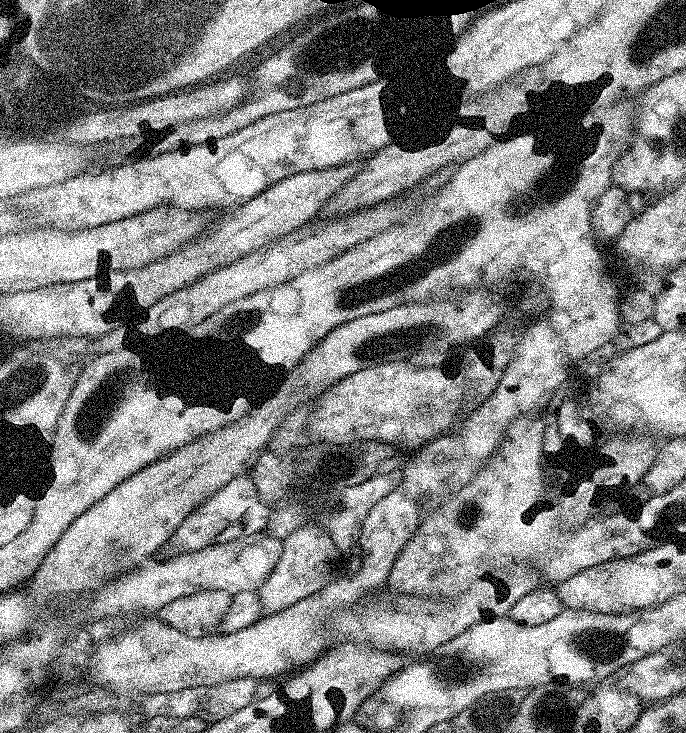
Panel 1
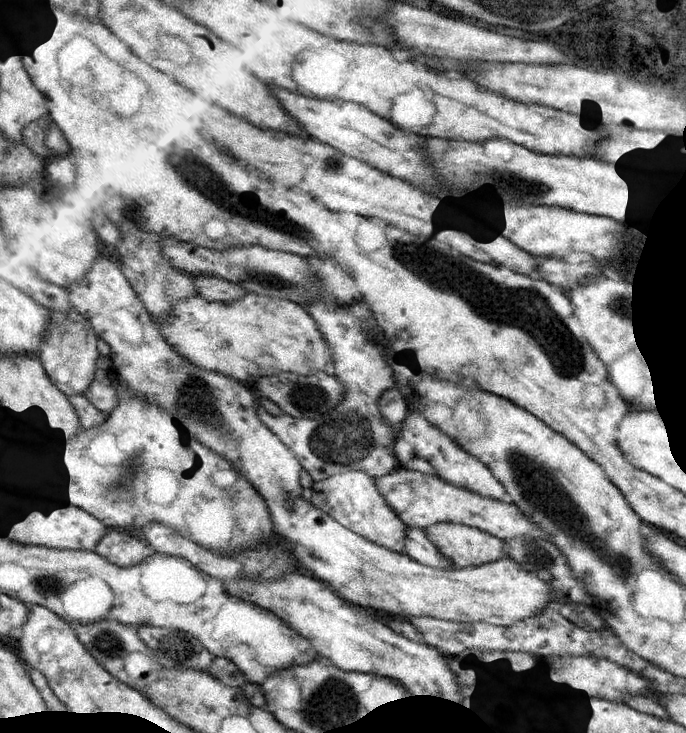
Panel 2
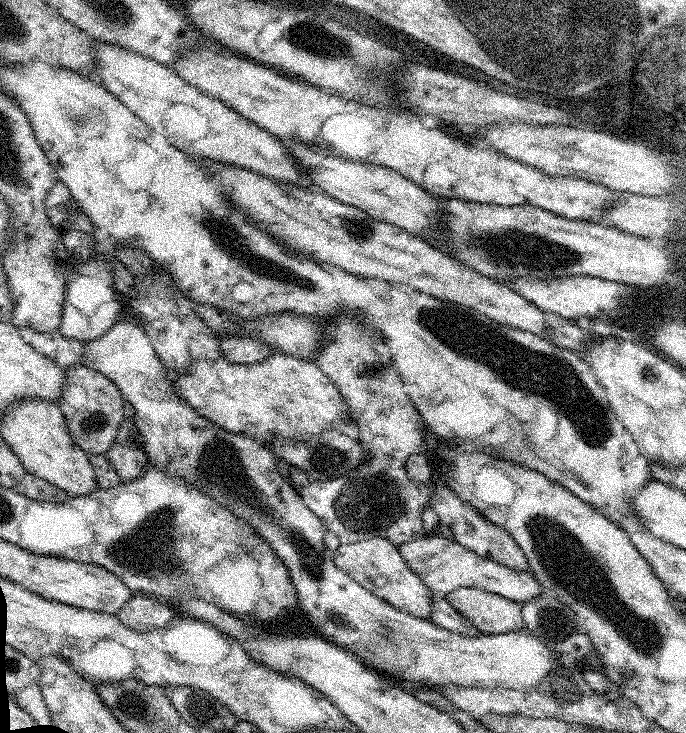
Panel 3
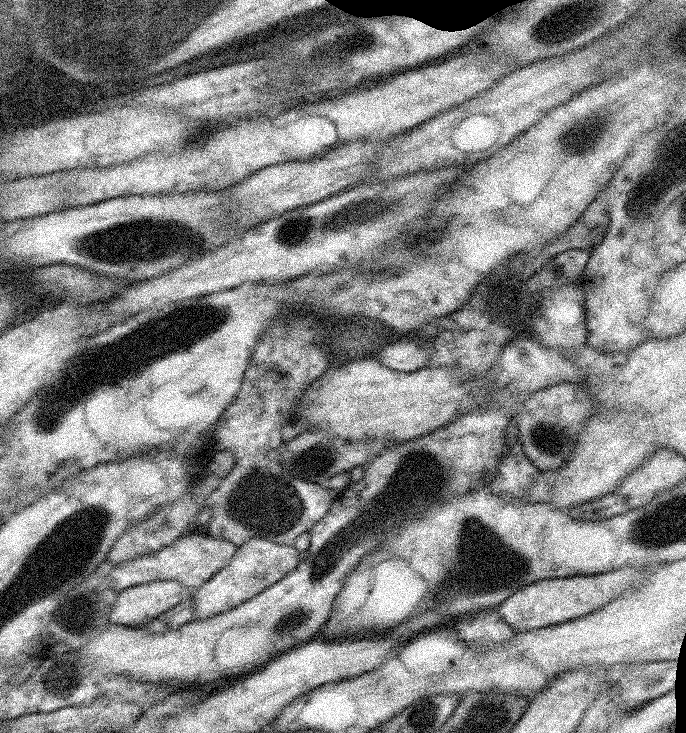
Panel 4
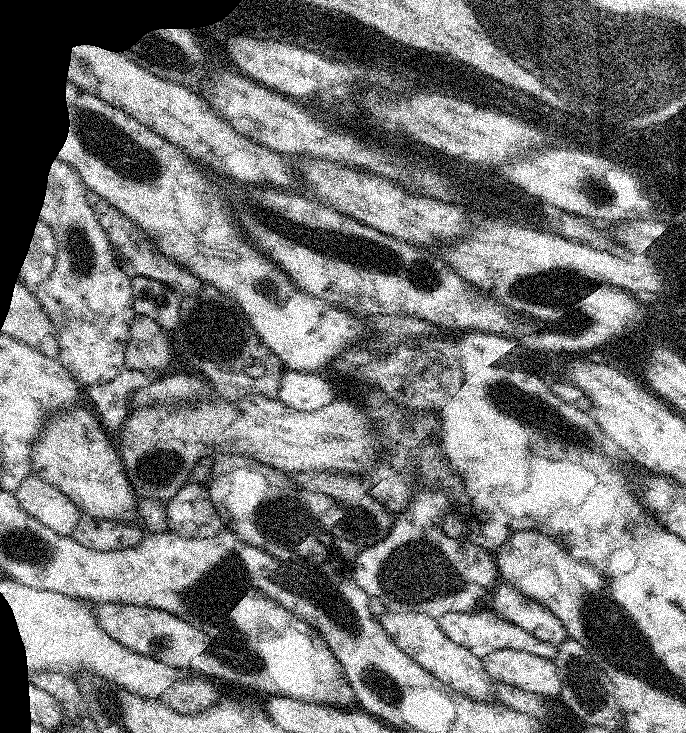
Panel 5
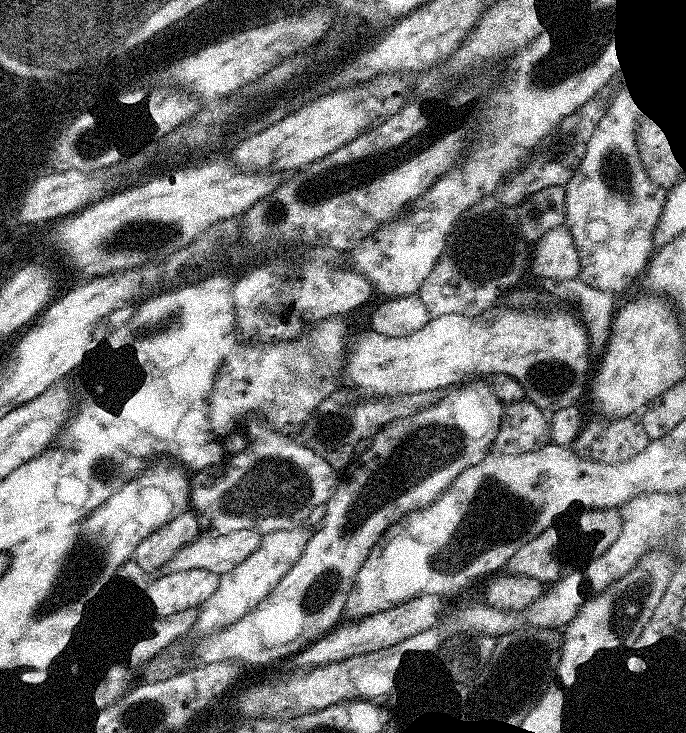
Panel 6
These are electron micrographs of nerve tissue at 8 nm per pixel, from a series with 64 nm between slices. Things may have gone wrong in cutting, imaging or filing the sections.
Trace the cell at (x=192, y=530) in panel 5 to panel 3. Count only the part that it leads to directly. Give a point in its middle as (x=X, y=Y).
(x=127, y=457)

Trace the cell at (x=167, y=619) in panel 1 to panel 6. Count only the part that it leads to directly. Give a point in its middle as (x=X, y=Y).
(x=181, y=590)

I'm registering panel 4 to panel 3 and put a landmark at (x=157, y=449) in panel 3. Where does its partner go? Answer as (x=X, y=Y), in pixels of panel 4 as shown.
(x=481, y=462)

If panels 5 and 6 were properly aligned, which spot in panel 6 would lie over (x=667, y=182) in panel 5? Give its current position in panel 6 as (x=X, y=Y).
(x=19, y=139)

